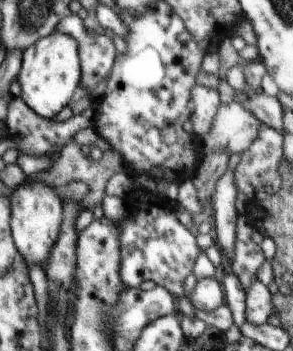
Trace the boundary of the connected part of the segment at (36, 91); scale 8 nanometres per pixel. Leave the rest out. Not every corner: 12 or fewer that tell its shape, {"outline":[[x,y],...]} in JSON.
{"outline":[[60,31],[21,52],[18,97],[51,119],[82,67],[79,43]]}

